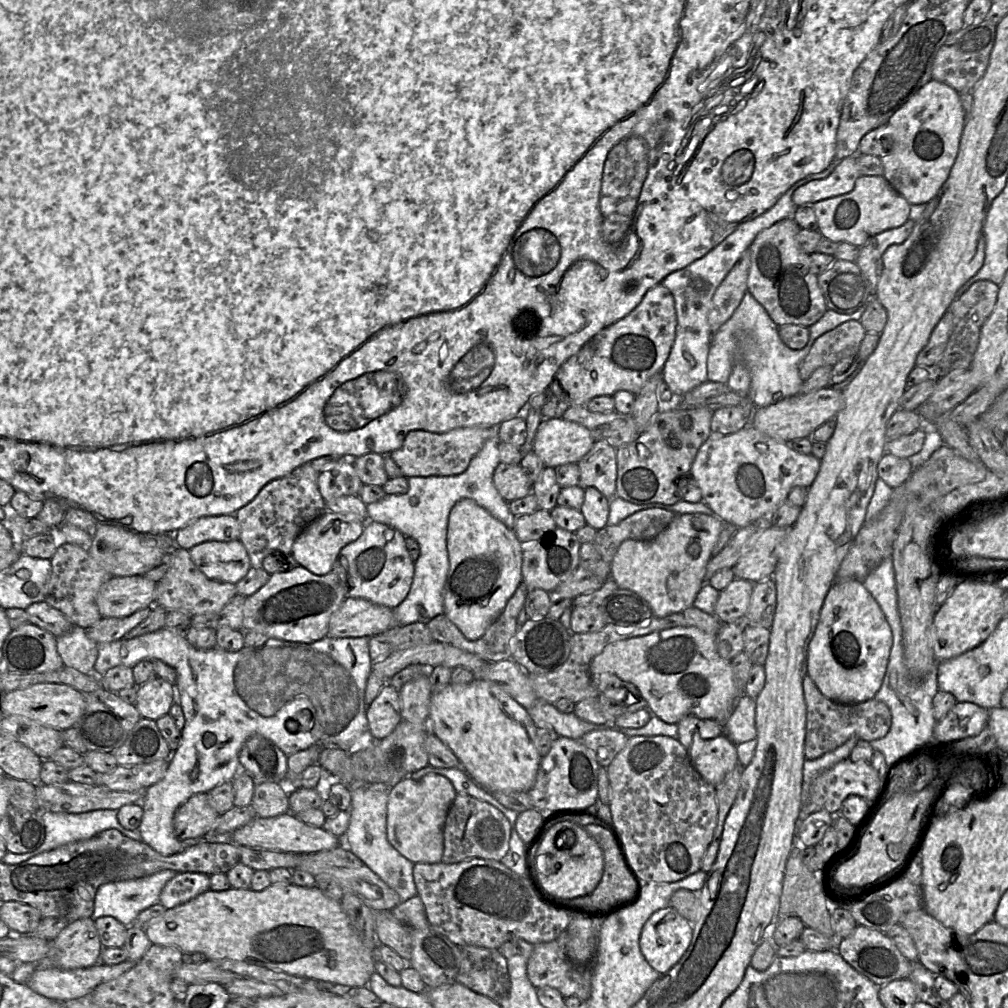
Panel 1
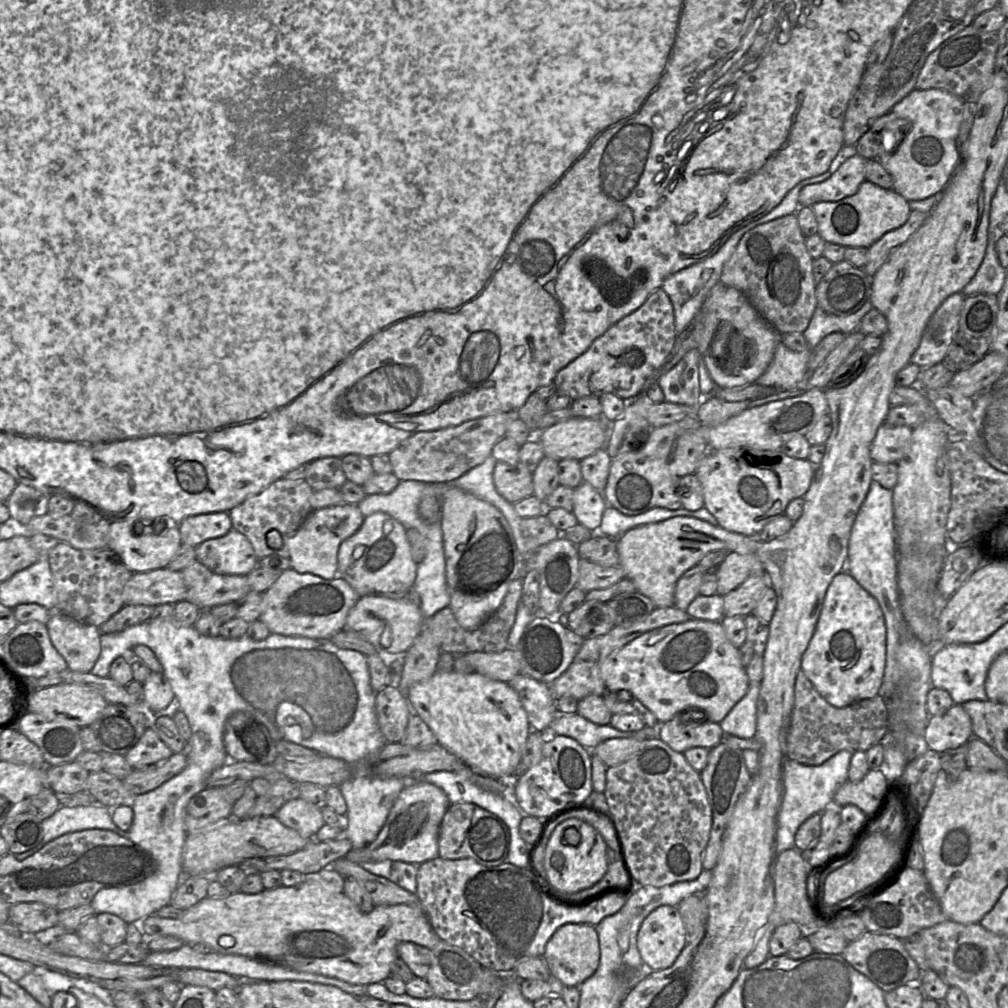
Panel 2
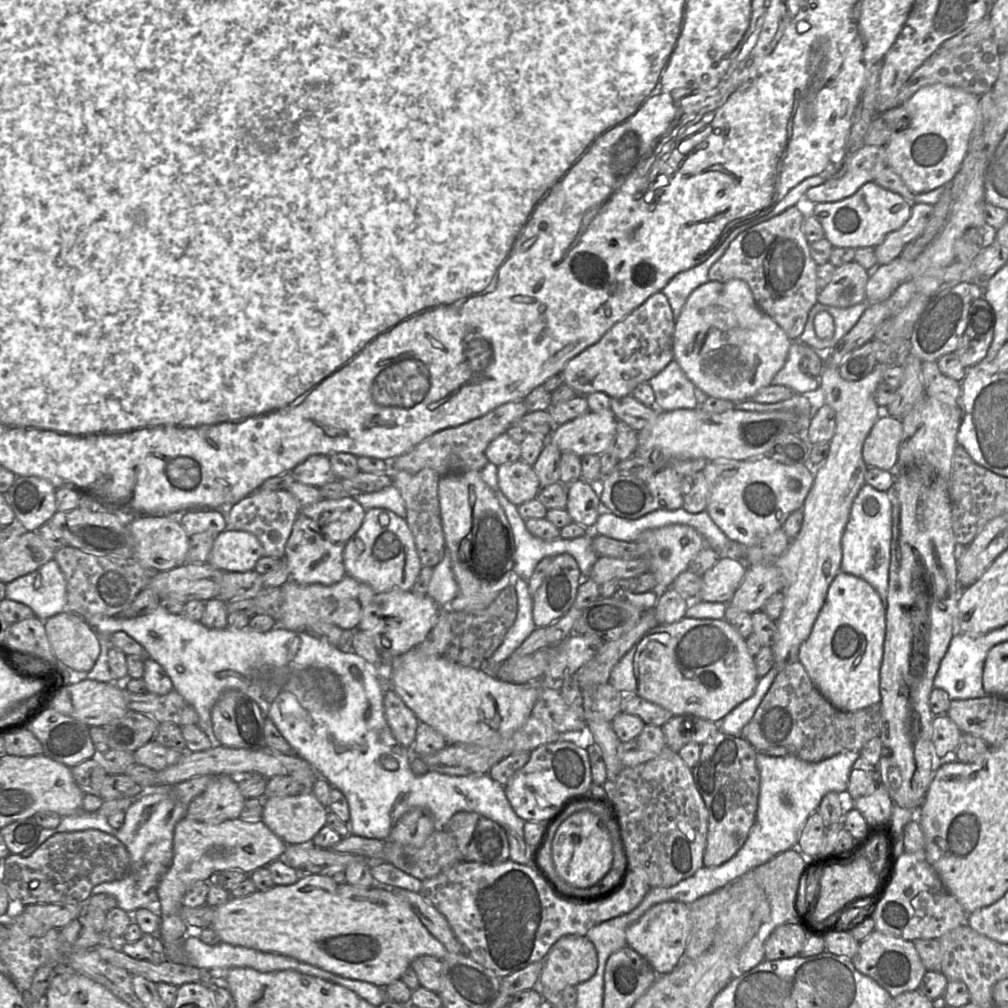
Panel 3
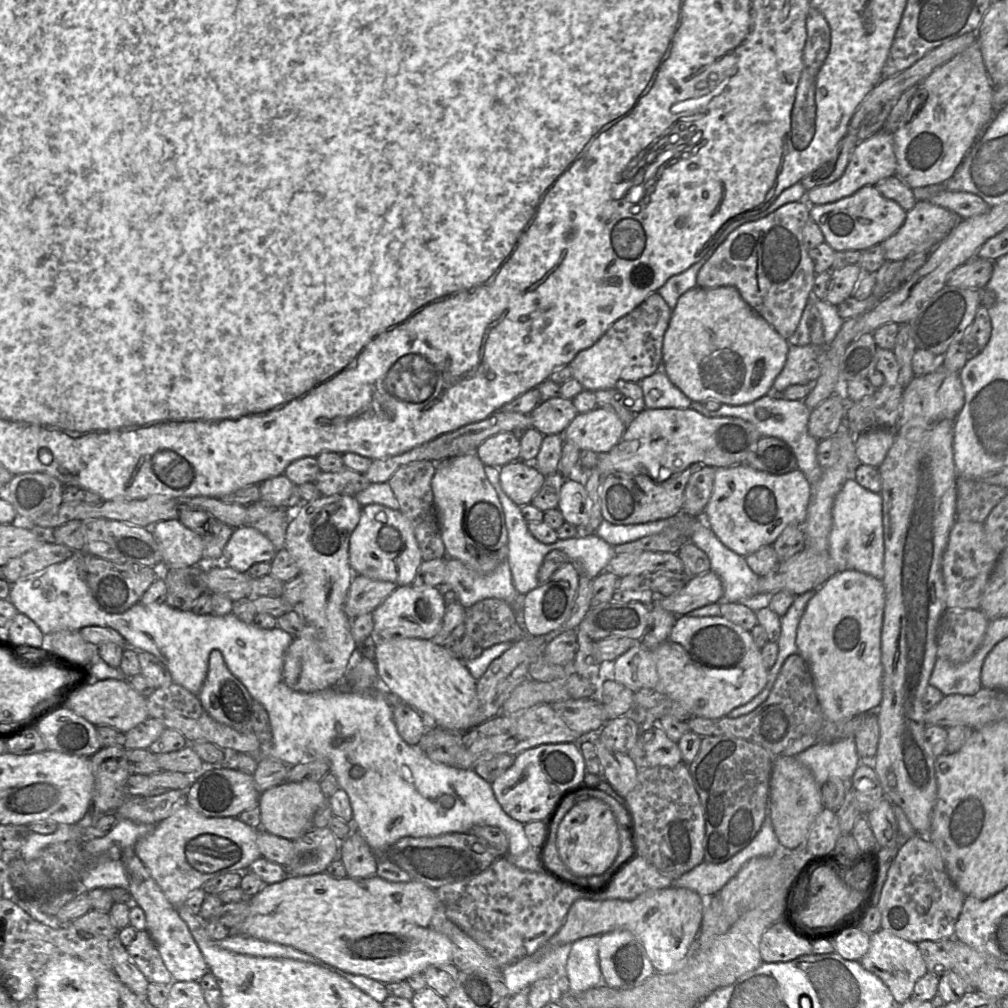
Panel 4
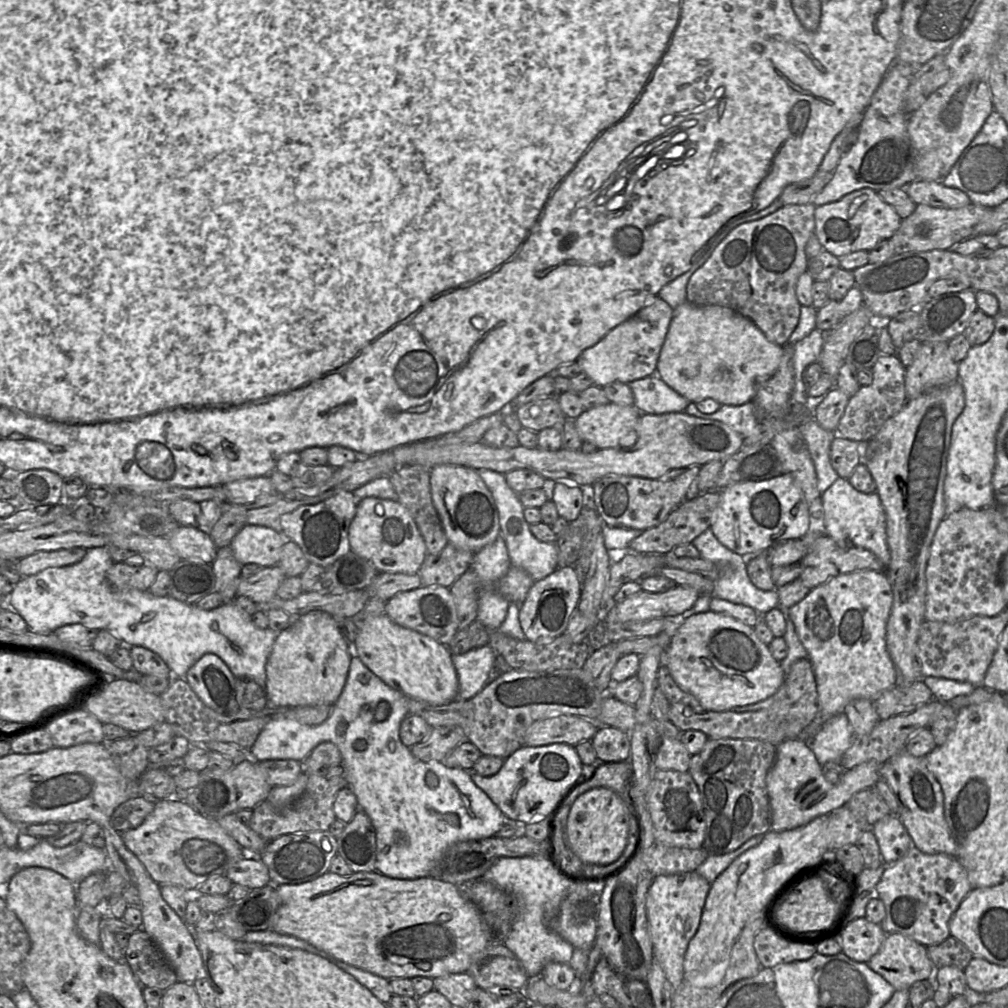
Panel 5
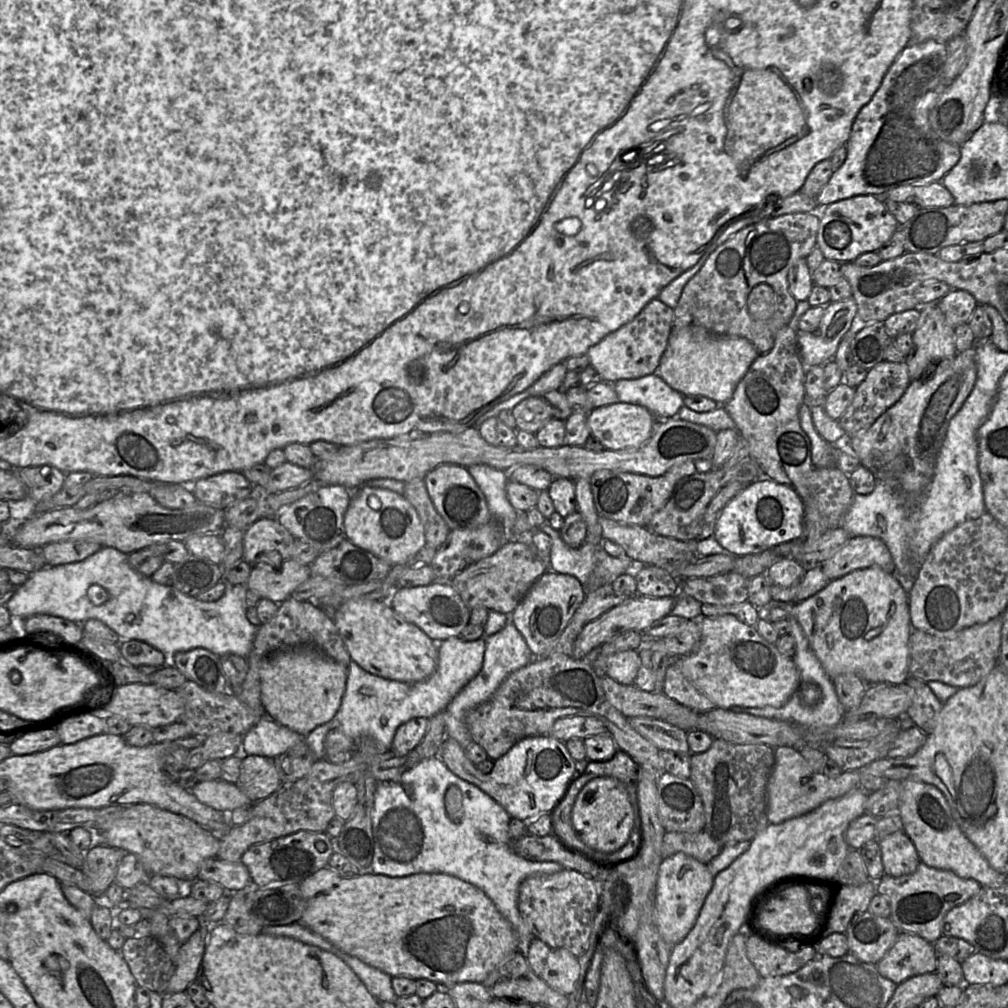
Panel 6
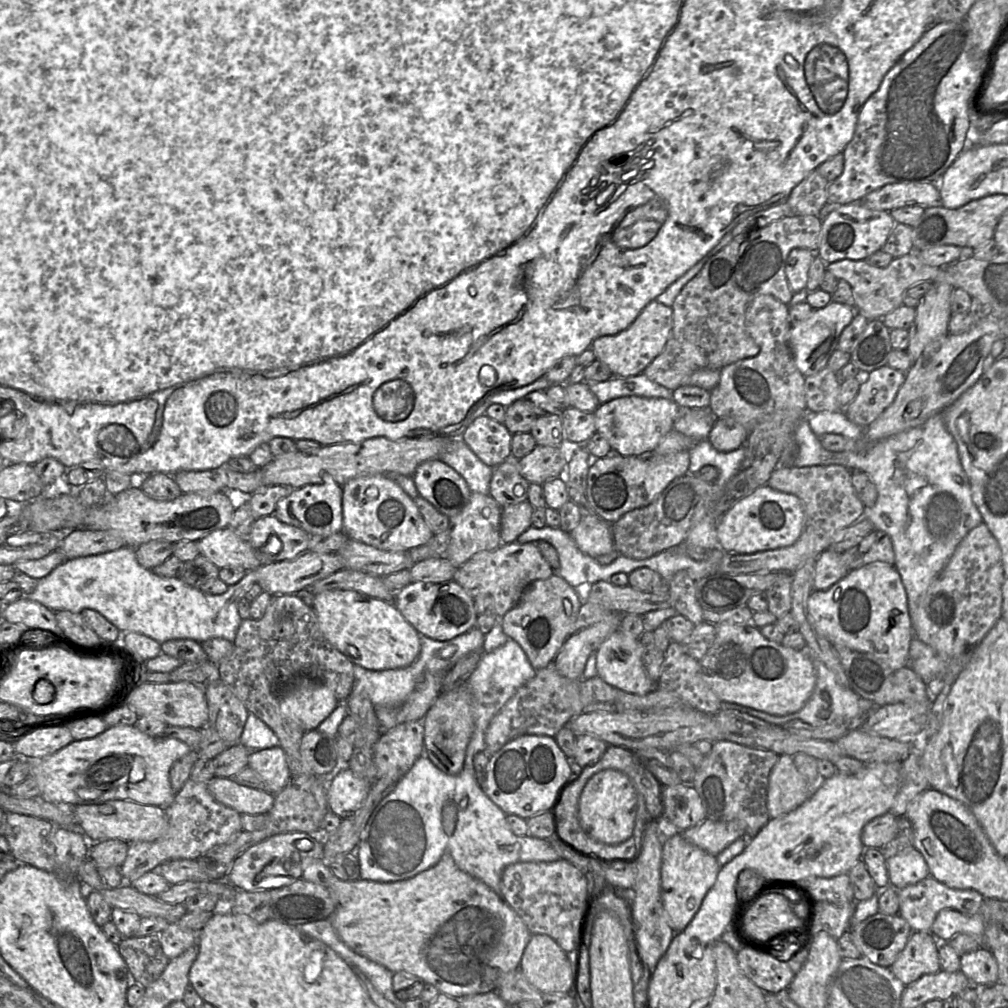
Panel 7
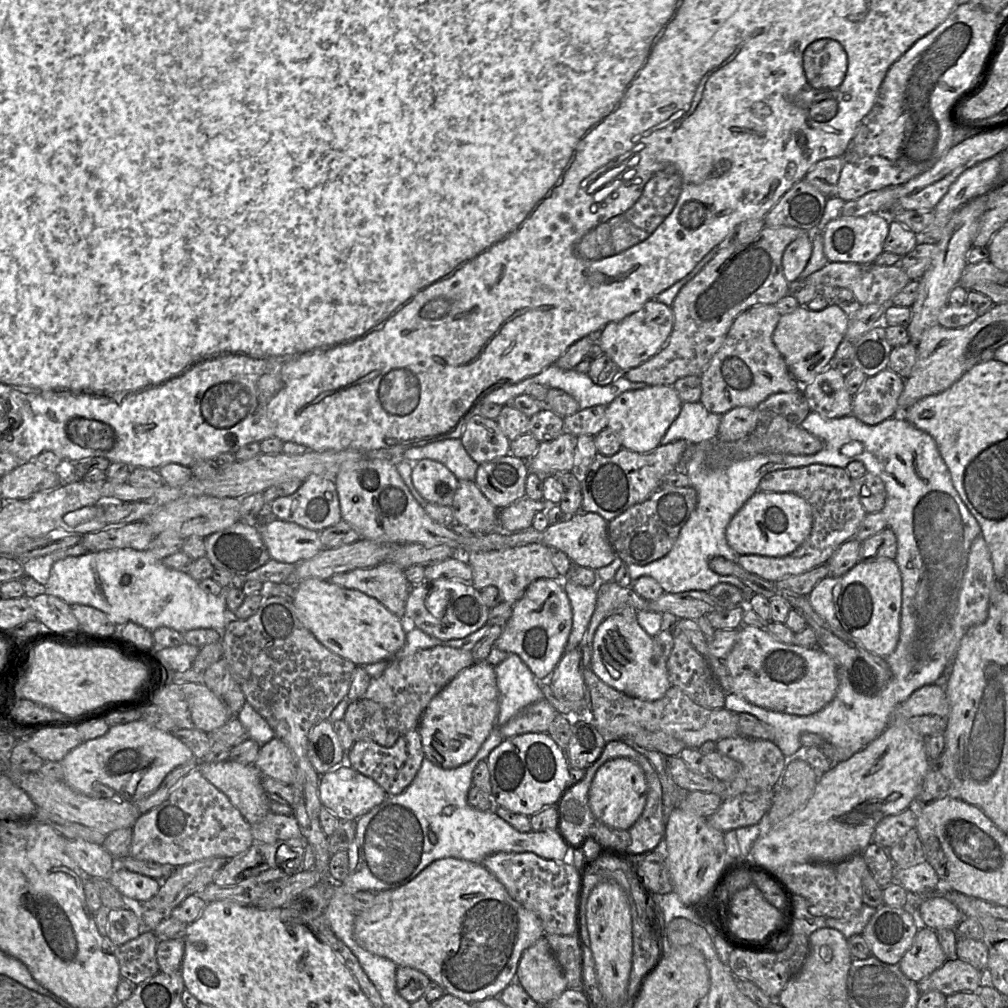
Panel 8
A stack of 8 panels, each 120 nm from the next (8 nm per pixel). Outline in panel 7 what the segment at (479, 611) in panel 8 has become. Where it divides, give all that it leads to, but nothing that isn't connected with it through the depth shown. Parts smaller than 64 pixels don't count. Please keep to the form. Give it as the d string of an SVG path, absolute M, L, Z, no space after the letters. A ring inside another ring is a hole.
M456 581L443 583L412 582L396 593L393 604L417 630L438 641L446 641L474 627L478 617L474 599Z

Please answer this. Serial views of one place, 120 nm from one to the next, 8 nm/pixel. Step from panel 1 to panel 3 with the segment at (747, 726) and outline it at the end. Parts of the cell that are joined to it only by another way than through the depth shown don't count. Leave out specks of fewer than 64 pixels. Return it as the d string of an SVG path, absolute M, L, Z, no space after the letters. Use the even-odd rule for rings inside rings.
M774 665L763 677L758 679L754 694L737 705L717 725L720 731L732 736L741 736L742 729L751 720L760 702L769 690L779 669Z

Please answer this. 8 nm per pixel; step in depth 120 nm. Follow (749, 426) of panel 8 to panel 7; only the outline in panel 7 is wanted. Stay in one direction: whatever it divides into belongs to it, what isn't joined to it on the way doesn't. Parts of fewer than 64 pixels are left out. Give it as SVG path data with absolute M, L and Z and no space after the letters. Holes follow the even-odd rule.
M732 417L717 419L707 440L720 452L731 452L744 447L747 430Z

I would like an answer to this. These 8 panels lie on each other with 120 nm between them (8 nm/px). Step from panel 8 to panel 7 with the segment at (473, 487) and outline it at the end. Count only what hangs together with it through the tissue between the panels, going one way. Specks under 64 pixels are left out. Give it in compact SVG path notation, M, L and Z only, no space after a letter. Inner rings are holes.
M471 492L469 501L463 510L450 518L450 543L446 558L459 568L473 555L481 551L497 549L501 544L501 510L499 503L489 494Z

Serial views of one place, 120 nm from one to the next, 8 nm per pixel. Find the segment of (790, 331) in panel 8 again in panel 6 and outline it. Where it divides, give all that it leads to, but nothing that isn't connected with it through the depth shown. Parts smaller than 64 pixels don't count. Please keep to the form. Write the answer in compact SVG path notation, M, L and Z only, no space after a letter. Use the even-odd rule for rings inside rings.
M853 297L827 304L817 330L811 333L797 333L799 354L803 364L809 368L822 366L832 360L856 315L857 303Z

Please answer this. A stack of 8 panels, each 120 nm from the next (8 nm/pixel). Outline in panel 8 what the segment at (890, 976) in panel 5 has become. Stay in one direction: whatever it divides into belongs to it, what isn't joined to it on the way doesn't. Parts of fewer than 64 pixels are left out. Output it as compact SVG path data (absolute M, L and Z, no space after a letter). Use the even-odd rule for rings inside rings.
M921 925L898 966L907 978L918 983L946 961L947 957L938 941L936 931Z

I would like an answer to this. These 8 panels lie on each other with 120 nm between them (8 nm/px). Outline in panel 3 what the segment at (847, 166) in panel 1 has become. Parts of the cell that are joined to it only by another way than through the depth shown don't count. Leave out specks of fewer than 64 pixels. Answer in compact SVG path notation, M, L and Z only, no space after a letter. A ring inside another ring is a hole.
M864 144L851 158L845 175L809 188L805 201L808 205L814 205L847 198L865 183L874 181L886 167L888 164L885 147Z

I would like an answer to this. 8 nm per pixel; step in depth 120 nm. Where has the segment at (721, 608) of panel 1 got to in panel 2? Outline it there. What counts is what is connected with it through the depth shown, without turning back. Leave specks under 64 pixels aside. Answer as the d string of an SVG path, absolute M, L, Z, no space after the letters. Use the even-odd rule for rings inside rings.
M765 574L750 576L723 596L724 615L746 616L753 613L768 586L769 581Z

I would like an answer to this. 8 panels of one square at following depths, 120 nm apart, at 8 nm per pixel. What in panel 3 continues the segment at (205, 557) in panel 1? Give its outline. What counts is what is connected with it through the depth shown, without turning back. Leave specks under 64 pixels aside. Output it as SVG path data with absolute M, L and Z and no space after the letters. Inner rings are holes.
M227 528L215 536L207 563L227 572L254 570L264 549L250 532Z

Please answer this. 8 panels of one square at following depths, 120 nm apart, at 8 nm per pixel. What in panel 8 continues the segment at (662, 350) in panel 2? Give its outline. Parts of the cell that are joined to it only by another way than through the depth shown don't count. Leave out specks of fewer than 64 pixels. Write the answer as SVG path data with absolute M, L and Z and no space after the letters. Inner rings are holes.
M650 300L637 312L621 321L605 325L598 333L604 353L619 367L620 374L635 368L655 356L667 343L674 326L672 308L656 300Z

